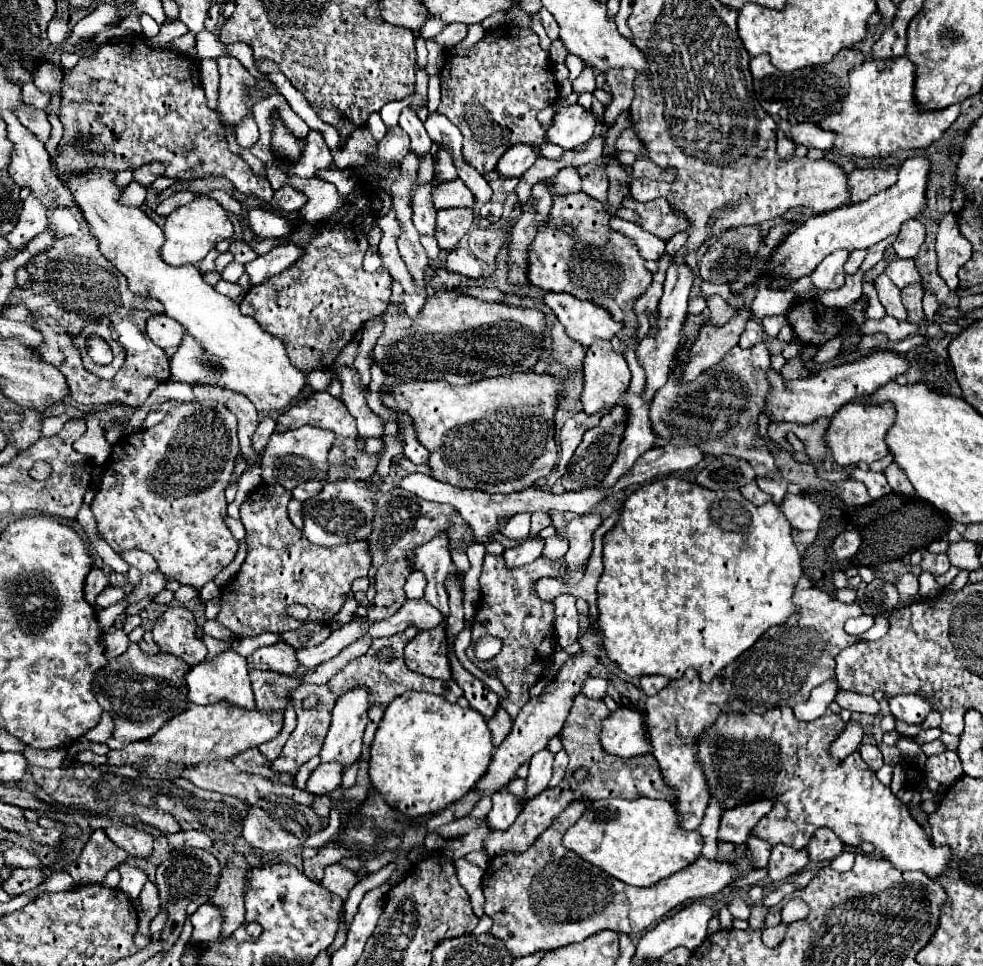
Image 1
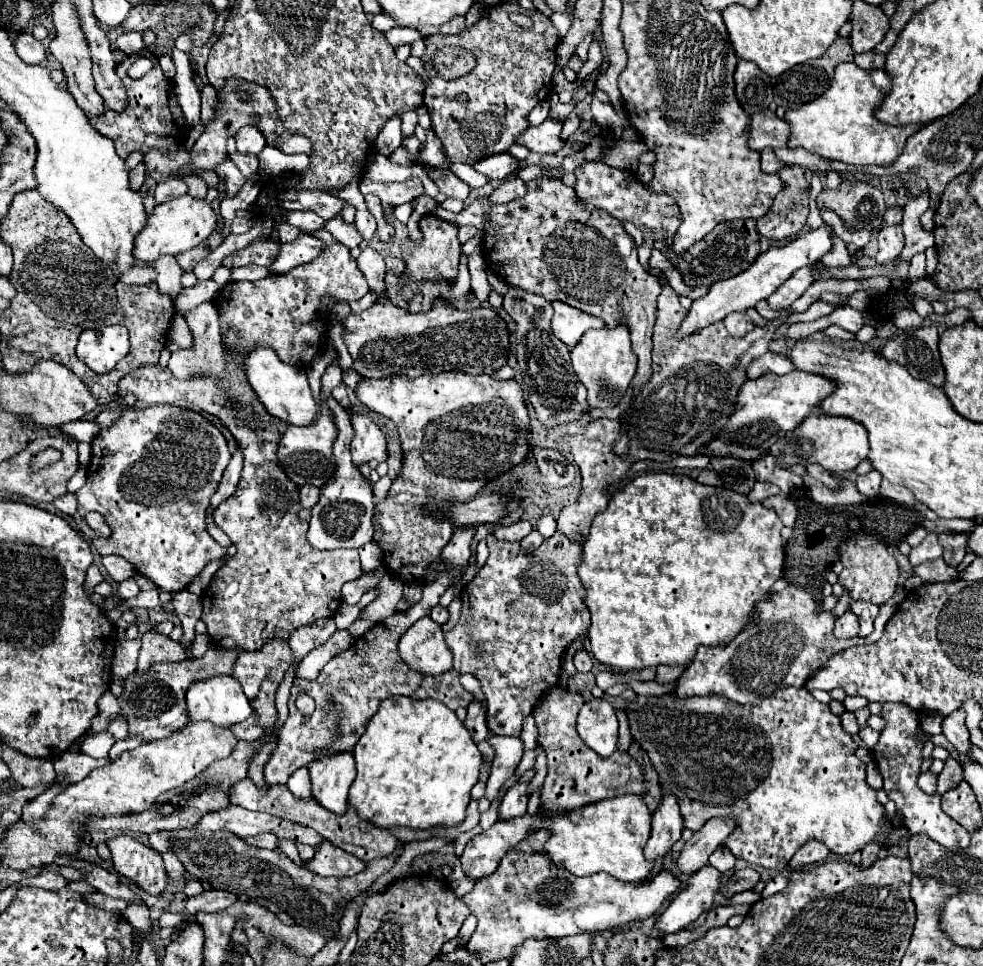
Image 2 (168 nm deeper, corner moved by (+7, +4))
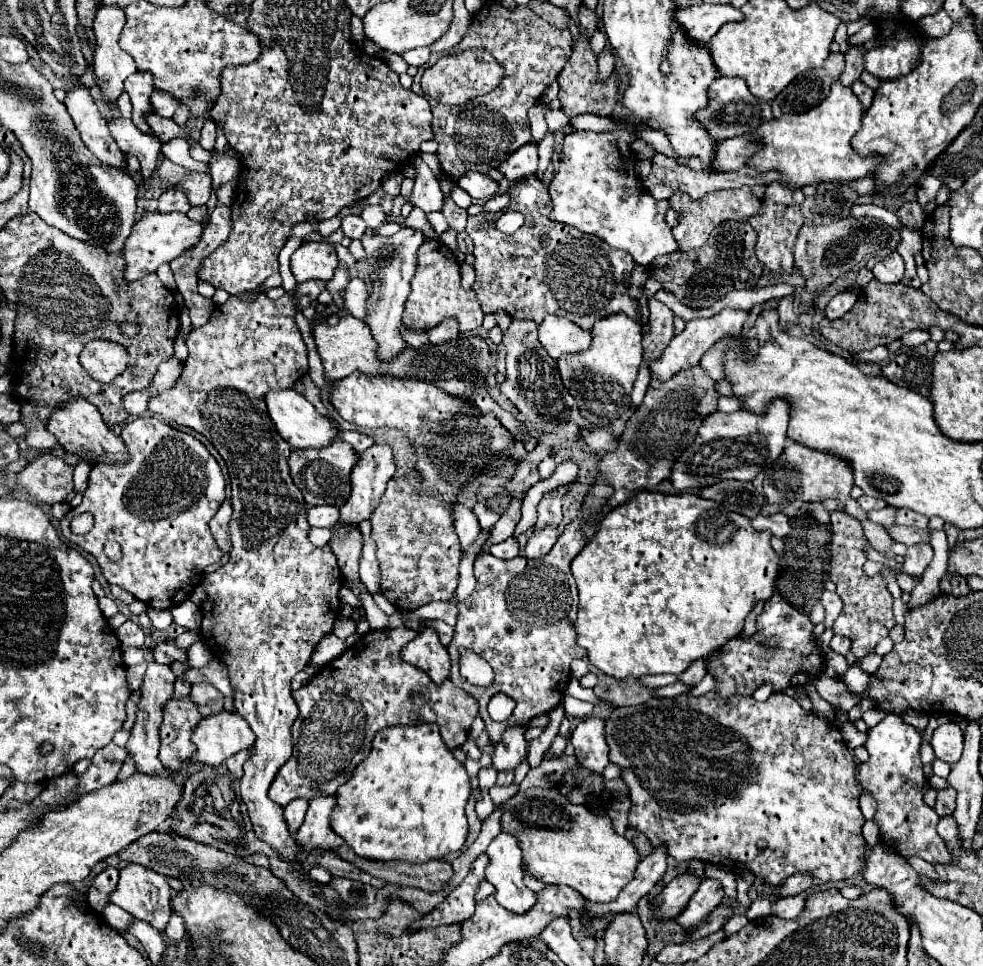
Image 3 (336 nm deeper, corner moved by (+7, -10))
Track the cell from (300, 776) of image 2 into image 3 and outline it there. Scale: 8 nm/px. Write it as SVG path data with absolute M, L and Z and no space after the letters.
M293 799L287 807L285 807L285 819L289 825L291 835L295 835L295 831L299 831L303 819L307 813L307 799Z

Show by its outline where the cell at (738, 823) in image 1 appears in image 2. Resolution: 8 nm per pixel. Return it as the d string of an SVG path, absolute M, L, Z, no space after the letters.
M719 817L715 821L707 821L707 825L703 825L699 833L693 833L693 837L685 843L677 859L679 871L683 875L691 875L705 867L709 855L725 841L727 833L731 833L731 821L719 821Z

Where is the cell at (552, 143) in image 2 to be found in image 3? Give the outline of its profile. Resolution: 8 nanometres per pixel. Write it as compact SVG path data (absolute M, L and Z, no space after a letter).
M527 143L523 147L519 147L519 151L511 153L509 159L505 159L499 165L499 171L503 171L503 175L511 181L517 181L521 177L527 175L535 175L539 165L539 153L537 153L537 143Z

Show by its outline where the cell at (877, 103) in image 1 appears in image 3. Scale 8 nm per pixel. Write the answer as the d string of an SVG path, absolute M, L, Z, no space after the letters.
M837 81L835 87L831 87L831 95L819 107L761 123L753 135L763 141L763 149L755 153L747 165L757 167L759 171L781 171L783 183L791 189L799 189L815 181L855 181L871 177L877 171L877 165L883 163L883 155L863 157L851 147L851 139L861 129L863 115L865 107L851 87L843 87Z

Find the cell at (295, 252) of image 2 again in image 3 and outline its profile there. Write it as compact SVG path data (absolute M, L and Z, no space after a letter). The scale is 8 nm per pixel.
M303 243L291 255L291 271L297 283L311 281L311 279L331 279L339 259L335 249L325 243Z

